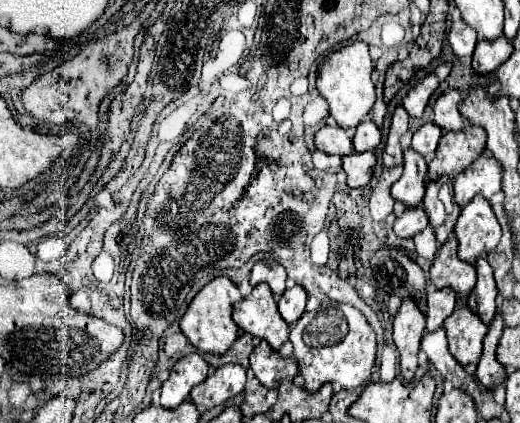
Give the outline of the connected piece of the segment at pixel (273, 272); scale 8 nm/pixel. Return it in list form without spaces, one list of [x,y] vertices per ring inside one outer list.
[[[263,258],[263,260],[259,260],[259,262],[253,266],[253,270],[251,270],[251,286],[257,286],[259,282],[269,284],[269,288],[273,290],[275,300],[283,294],[283,290],[285,290],[285,280],[287,280],[285,268],[283,268],[279,262],[275,262],[273,258]]]

